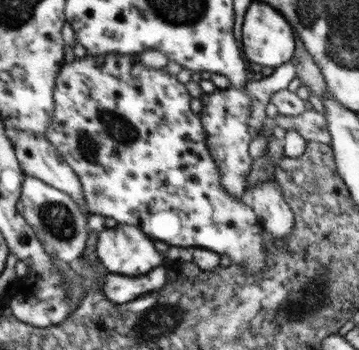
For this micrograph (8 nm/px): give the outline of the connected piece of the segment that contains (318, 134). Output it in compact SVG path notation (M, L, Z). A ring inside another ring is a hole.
M315 109L304 111L296 116L284 116L278 113L274 124L284 130L295 130L307 141L331 144L331 134L328 130L326 117Z

